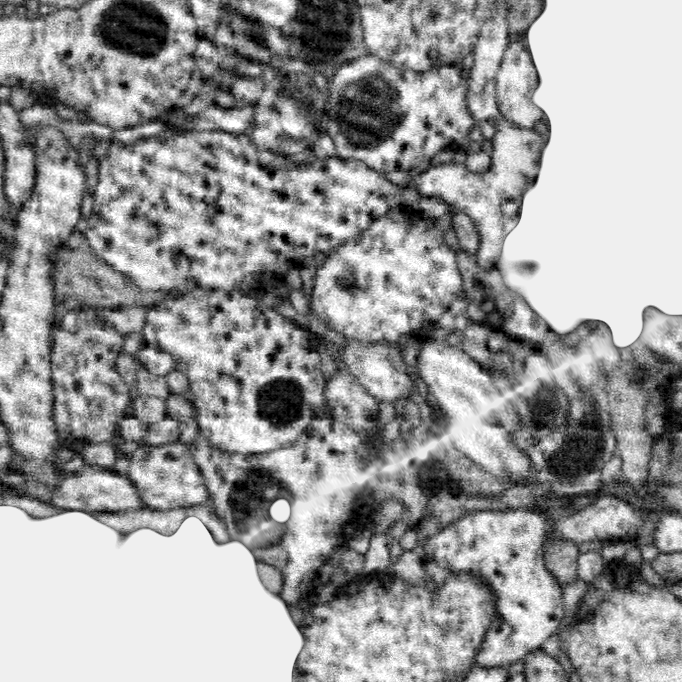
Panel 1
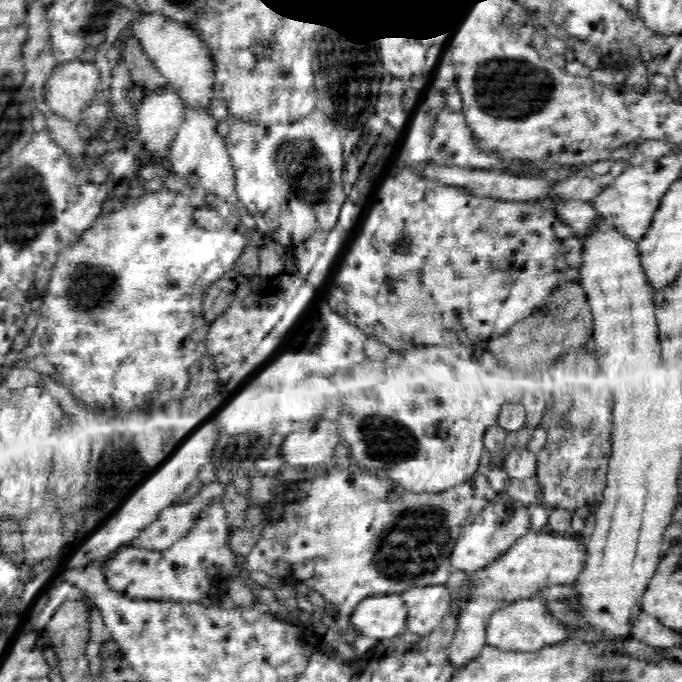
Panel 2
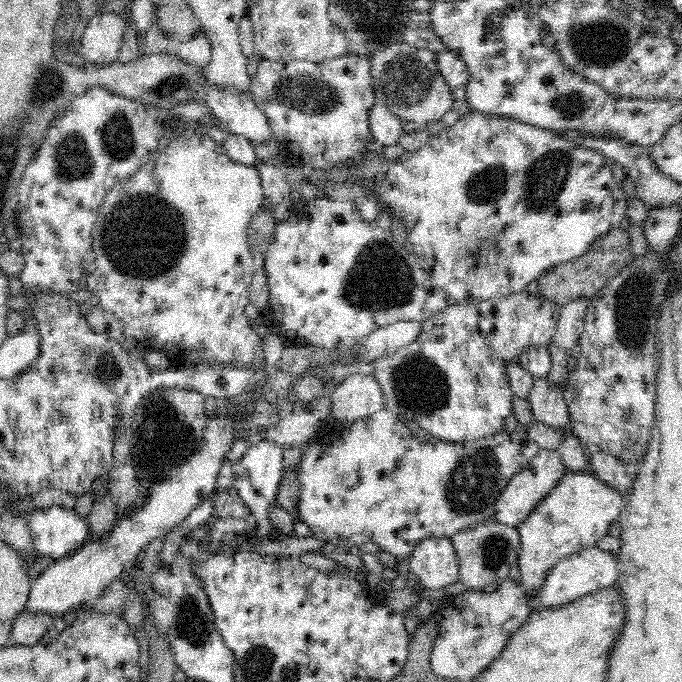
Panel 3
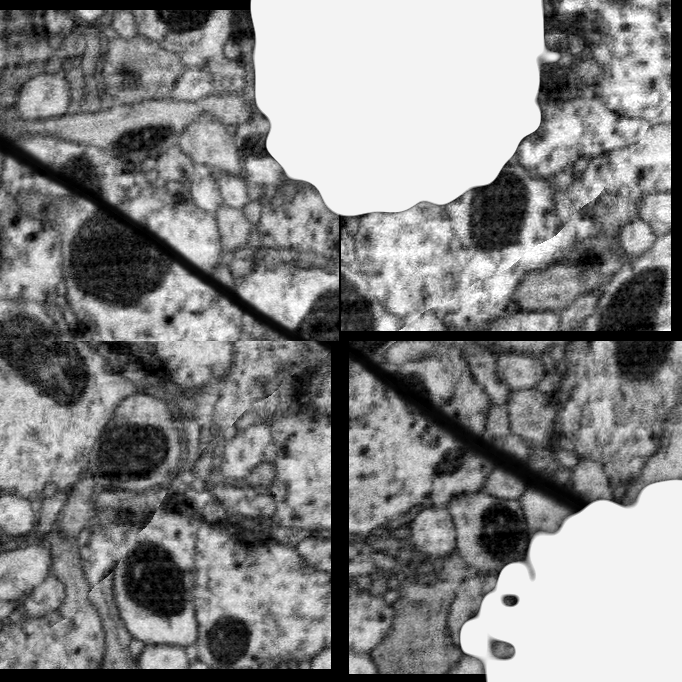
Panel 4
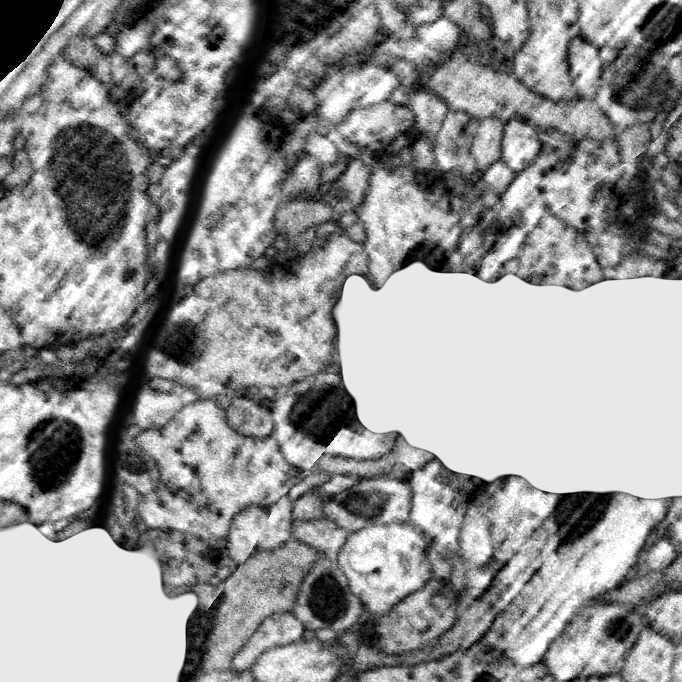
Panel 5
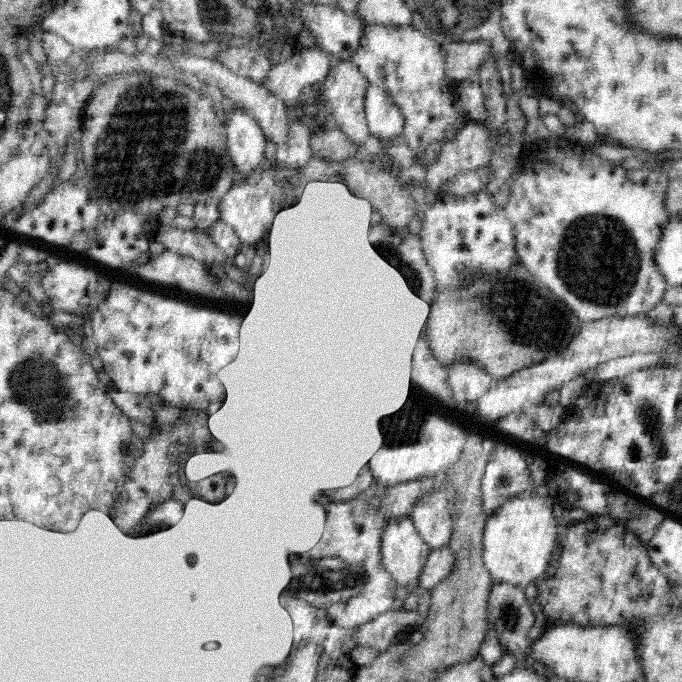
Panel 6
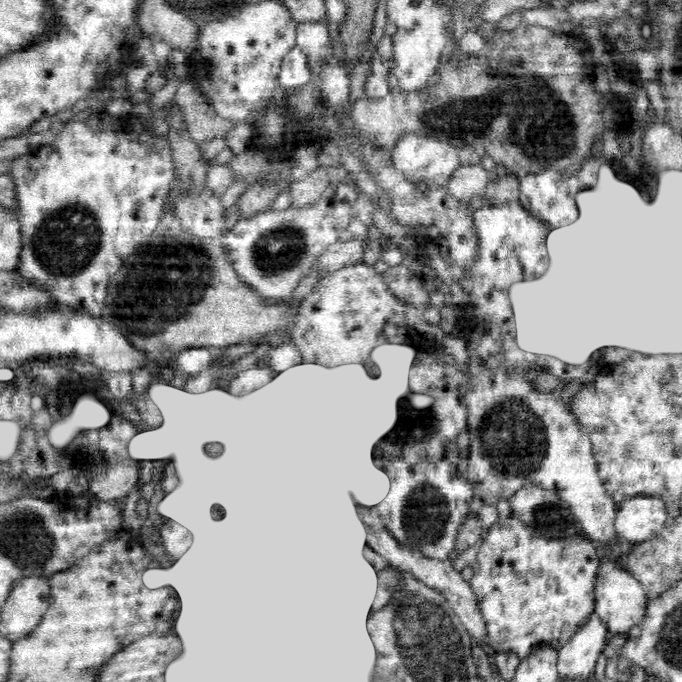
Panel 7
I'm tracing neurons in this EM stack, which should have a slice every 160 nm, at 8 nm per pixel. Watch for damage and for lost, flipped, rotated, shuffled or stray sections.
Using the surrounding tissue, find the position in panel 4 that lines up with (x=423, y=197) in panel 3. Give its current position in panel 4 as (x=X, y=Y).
(x=376, y=222)

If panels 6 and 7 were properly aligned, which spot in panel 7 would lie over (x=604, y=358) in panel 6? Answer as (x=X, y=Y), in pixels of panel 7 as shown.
(x=70, y=343)

